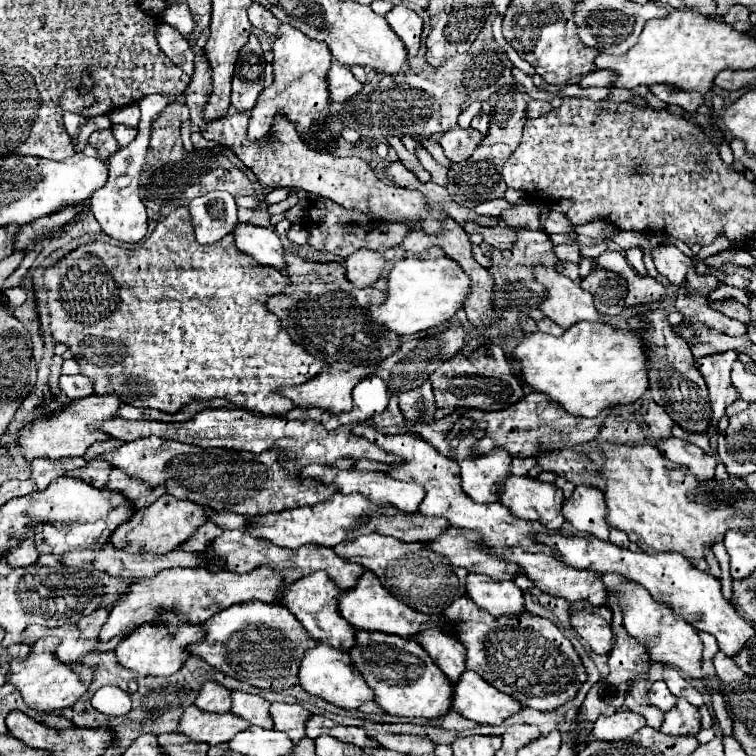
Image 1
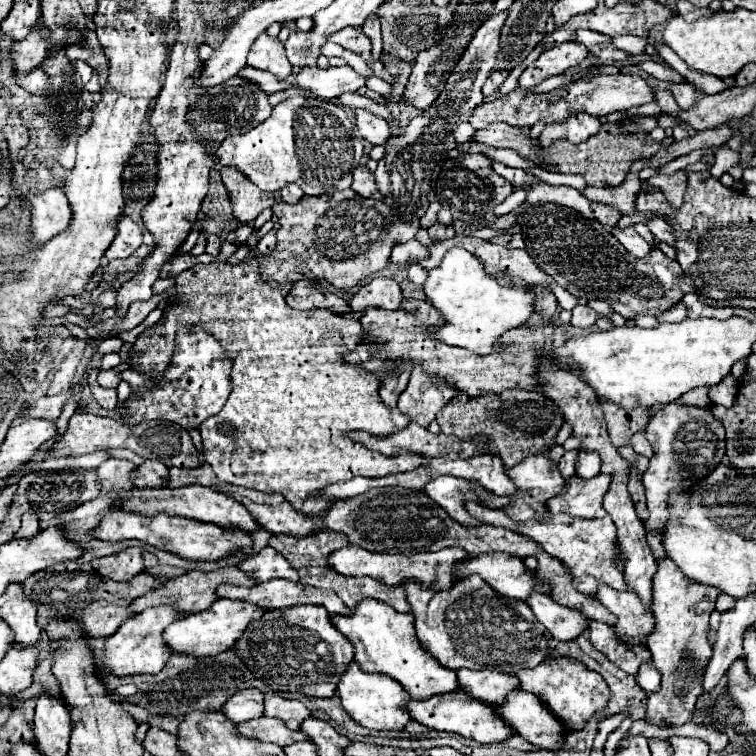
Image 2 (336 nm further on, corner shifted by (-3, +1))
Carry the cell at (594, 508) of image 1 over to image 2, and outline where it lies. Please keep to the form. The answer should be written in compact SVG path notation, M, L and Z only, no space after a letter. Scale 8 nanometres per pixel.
M580 449L576 459L578 477L594 477L600 473L600 455L590 449Z

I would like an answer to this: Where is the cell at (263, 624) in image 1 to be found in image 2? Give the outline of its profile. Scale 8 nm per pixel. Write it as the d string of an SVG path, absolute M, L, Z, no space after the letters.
M296 605L294 609L266 611L262 619L248 625L234 647L254 669L256 679L274 691L302 693L308 697L332 697L342 673L354 661L352 643L332 625L330 613L318 605Z

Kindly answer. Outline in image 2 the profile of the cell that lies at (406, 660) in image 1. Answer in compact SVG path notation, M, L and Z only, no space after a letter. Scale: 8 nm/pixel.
M454 691L454 693L444 693L444 695L436 695L430 697L426 701L416 701L416 699L408 699L408 709L414 721L436 729L436 731L448 731L448 733L456 733L460 737L468 737L474 739L482 745L488 743L502 743L508 737L514 735L514 729L510 729L510 725L506 725L498 713L496 707L486 705L478 699L472 699L464 693L464 691Z

